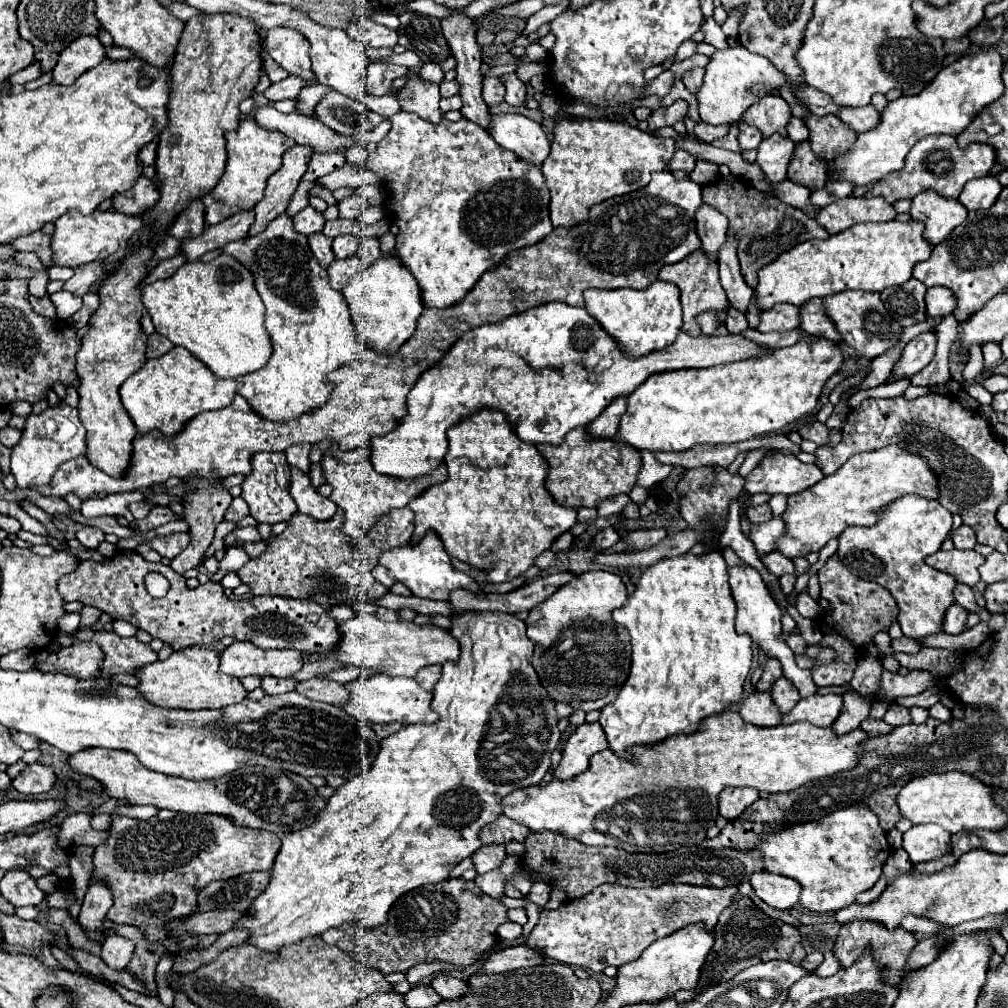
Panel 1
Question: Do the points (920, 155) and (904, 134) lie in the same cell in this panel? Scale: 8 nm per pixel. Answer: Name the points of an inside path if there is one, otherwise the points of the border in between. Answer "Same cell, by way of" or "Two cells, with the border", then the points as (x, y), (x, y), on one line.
Two cells, with the border (886, 176), (903, 168), (911, 148), (914, 148), (915, 144), (919, 143), (919, 140), (926, 139), (927, 136), (932, 135), (955, 137)

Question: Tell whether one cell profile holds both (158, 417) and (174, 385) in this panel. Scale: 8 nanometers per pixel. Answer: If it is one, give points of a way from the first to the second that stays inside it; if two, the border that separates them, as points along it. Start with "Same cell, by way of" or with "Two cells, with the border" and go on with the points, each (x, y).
Same cell, by way of (160, 409), (163, 395)

